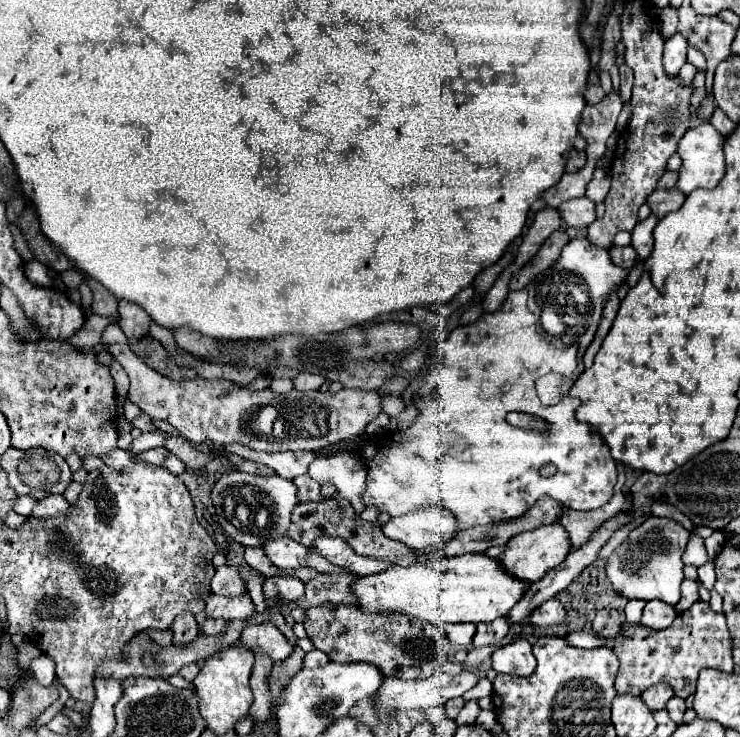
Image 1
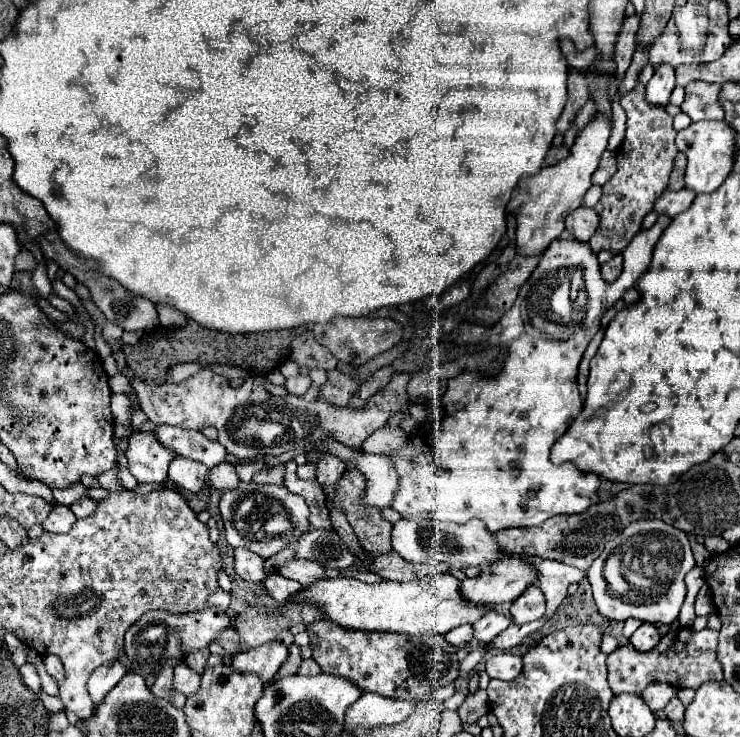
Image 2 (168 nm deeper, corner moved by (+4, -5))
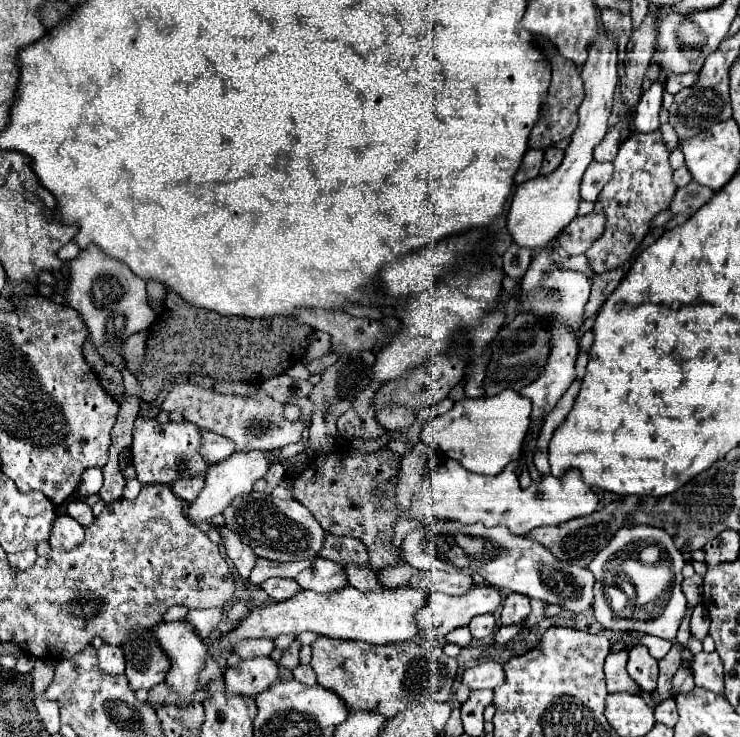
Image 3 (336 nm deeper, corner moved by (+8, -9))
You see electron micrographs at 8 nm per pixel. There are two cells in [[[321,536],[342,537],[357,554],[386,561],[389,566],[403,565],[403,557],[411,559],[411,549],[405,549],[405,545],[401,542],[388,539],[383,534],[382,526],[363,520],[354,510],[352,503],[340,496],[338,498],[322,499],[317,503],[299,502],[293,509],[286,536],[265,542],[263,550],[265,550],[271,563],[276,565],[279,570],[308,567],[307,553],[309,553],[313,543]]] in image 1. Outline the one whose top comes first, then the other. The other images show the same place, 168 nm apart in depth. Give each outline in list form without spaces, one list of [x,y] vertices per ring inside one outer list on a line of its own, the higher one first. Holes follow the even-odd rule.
[[[340,496],[322,499],[317,503],[299,502],[293,509],[286,536],[298,541],[306,548],[312,548],[313,543],[321,536],[342,537],[357,554],[386,561],[389,566],[403,565],[403,557],[411,559],[411,549],[405,549],[405,545],[401,542],[388,539],[383,534],[382,526],[363,520],[354,510],[352,503]]]
[[[281,536],[263,544],[267,557],[273,565],[280,570],[299,569],[308,567],[307,553],[310,548],[306,548],[298,541],[290,539],[289,536]]]

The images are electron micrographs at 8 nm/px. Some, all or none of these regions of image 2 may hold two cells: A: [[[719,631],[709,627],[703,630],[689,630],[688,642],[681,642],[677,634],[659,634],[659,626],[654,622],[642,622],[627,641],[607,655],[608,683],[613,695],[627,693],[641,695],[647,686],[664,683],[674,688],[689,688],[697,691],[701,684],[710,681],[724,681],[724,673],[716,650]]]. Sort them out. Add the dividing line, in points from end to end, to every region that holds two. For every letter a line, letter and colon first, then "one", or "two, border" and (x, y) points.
A: two, border (662, 637), (646, 651), (641, 651), (626, 641)

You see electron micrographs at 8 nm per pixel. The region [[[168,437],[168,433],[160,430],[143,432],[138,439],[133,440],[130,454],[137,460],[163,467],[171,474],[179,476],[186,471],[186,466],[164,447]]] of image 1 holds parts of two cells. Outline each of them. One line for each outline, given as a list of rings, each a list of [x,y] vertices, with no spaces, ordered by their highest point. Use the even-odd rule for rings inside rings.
[[[149,431],[143,432],[138,439],[134,439],[132,446],[130,447],[130,454],[132,456],[137,456],[137,454],[145,452],[149,449],[154,449],[156,447],[163,447],[167,438],[170,437],[168,433],[163,433],[163,431]]]
[[[156,447],[149,449],[145,452],[137,454],[135,456],[137,460],[144,461],[149,465],[157,465],[167,469],[171,474],[179,476],[186,471],[186,466],[179,460],[177,456],[174,456],[167,448]]]

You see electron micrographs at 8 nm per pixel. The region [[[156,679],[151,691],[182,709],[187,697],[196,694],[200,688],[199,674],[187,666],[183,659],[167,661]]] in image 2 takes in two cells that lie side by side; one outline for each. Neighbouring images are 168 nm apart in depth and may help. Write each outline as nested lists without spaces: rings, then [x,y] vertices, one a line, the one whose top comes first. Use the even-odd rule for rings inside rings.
[[[178,659],[167,661],[159,671],[155,684],[153,684],[150,689],[155,695],[169,699],[173,705],[177,705],[178,708],[183,709],[187,697],[180,694],[180,692],[173,687],[174,670],[178,664],[180,664],[180,660]]]
[[[183,659],[174,670],[173,687],[185,697],[196,694],[200,688],[199,674],[187,666]]]

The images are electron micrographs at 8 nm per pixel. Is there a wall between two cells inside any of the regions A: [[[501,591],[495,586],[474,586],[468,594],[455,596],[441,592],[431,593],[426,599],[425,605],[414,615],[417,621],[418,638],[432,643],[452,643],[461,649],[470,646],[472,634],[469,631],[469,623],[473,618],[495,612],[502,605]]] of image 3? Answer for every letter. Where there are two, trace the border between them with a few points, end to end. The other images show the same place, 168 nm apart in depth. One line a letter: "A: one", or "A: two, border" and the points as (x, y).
A: two, border (468, 627), (465, 625), (453, 629), (443, 639), (444, 641)

